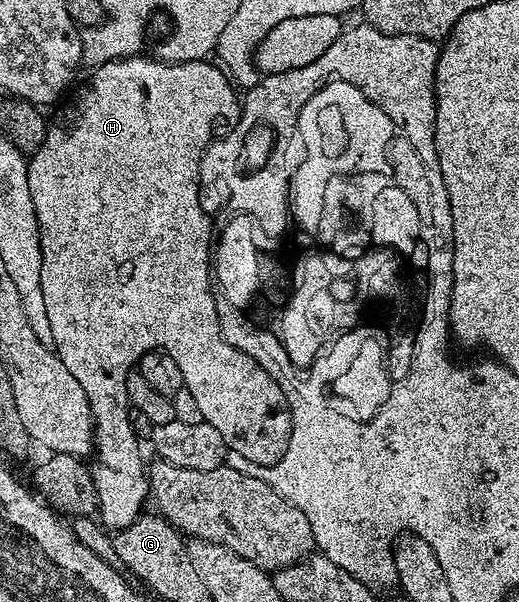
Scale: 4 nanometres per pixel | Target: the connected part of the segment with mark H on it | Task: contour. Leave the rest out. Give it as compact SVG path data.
M134 55L128 59L114 59L108 63L103 63L100 67L96 67L90 72L92 74L91 80L89 80L88 83L76 93L75 100L73 100L72 103L56 117L56 119L53 119L53 122L47 128L45 141L30 156L27 164L29 193L33 197L33 209L37 213L37 221L39 222L39 240L41 241L41 249L43 250L43 260L41 261L41 294L45 296L45 313L49 313L49 325L53 329L53 350L55 354L59 356L59 360L65 365L65 369L69 369L69 373L73 373L73 377L77 377L77 382L81 384L81 389L85 389L85 397L89 397L91 418L95 421L93 455L94 458L99 458L99 463L103 466L99 468L96 466L91 473L93 481L95 482L95 488L97 489L97 501L99 502L97 519L104 528L110 529L115 533L128 527L134 519L138 519L141 512L144 510L143 502L145 502L146 499L148 502L149 499L147 476L144 468L139 468L139 463L135 460L135 451L131 448L131 439L127 436L127 411L129 412L129 404L127 401L127 376L131 374L133 368L138 364L140 357L145 353L162 349L169 353L169 357L173 357L173 361L177 361L177 366L180 367L181 373L183 374L183 385L189 389L189 393L193 393L193 398L201 405L201 413L203 414L204 420L209 425L213 425L213 429L217 429L217 433L221 433L221 437L226 441L230 450L241 453L241 457L245 457L248 461L257 461L257 465L265 465L266 467L273 465L275 460L278 459L280 455L284 455L287 451L287 444L284 436L282 434L280 436L275 435L275 431L281 430L282 427L284 430L285 427L285 396L283 393L283 386L275 380L274 375L265 373L263 366L257 361L253 361L253 357L249 353L245 353L242 346L236 345L236 347L234 347L234 345L223 336L225 327L224 324L219 322L217 305L213 301L213 293L211 292L213 286L213 228L211 225L211 216L207 214L204 200L201 198L201 187L199 191L199 166L202 165L203 159L205 163L205 156L208 154L211 143L214 142L218 136L223 136L237 126L241 108L240 96L235 96L236 88L233 86L232 80L229 78L227 72L223 70L222 66L216 65L214 62L212 63L213 64L207 59L185 61L184 63L162 63L161 60L152 59L149 55Z

